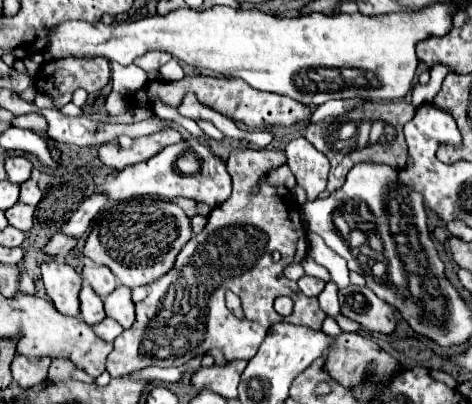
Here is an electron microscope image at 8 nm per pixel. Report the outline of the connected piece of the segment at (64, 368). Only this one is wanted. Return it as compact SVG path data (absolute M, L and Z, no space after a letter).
M54 360L48 368L48 380L50 382L64 382L64 380L82 380L92 384L94 378L88 376L86 372L82 372L80 368L72 366L72 362L68 360Z

